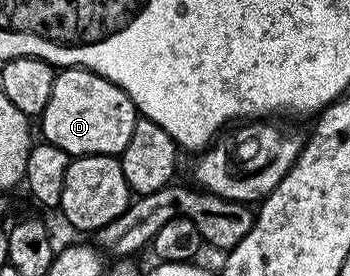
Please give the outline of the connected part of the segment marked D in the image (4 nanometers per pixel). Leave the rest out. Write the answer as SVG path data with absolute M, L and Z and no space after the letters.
M63 67L55 74L53 92L41 118L42 140L61 147L72 155L122 154L137 120L137 110L129 95L119 85L97 75L91 69Z

